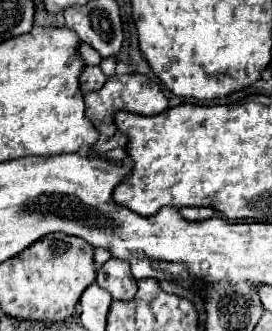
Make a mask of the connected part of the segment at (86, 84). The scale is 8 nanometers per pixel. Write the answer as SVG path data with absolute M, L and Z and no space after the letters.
M86 65L80 73L80 89L86 93L86 91L94 91L94 89L100 89L106 81L106 75L100 71L100 67L94 67L94 65Z

